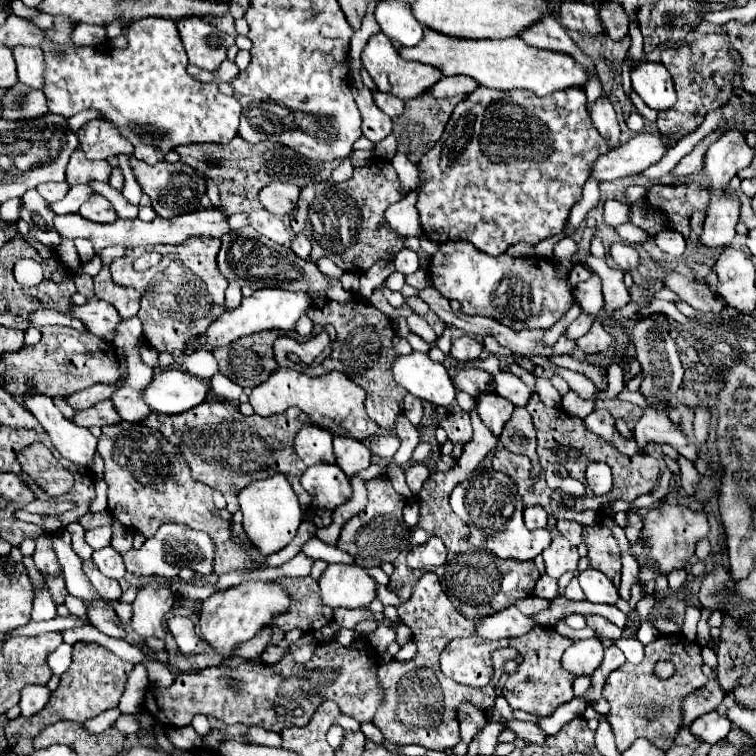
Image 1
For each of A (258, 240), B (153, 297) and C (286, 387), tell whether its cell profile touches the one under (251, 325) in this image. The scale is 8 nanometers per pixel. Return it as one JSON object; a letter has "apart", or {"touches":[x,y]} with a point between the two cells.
{"A":{"touches":[280,288]},"B":{"touches":[212,323]},"C":"apart"}

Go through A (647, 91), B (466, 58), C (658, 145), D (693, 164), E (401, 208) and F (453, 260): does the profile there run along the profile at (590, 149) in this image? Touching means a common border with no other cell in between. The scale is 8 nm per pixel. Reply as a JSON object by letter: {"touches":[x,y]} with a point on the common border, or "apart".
{"A":"apart","B":{"touches":[529,90]},"C":{"touches":[597,160]},"D":"apart","E":{"touches":[417,213]},"F":{"touches":[474,246]}}

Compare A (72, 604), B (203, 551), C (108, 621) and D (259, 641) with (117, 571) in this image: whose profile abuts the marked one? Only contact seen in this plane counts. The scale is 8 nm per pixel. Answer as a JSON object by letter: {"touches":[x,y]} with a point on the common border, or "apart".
{"A":"apart","B":{"touches":[123,563]},"C":"apart","D":"apart"}

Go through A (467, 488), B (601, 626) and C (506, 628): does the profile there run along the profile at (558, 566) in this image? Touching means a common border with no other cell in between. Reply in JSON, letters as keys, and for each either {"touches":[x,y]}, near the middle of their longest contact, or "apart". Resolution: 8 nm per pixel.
{"A":{"touches":[546,547]},"B":"apart","C":"apart"}

